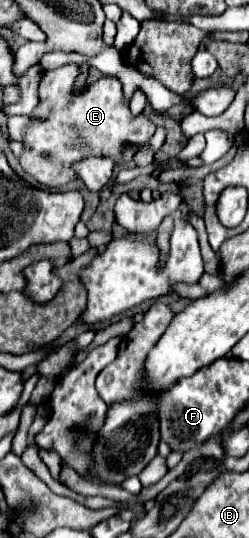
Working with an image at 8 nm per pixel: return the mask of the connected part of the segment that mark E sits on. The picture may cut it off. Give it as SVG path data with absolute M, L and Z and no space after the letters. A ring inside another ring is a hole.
M61 66L43 74L43 80L39 84L41 104L33 112L33 116L43 118L43 122L27 128L27 150L19 158L27 174L53 188L61 188L75 178L75 172L71 170L73 162L89 156L107 156L119 164L119 152L125 142L145 144L155 132L155 124L149 118L133 116L129 112L129 106L123 102L121 82L115 76L99 78L99 82L91 84L91 88L85 88L81 96L71 98L73 80L77 78L77 74L77 66ZM45 150L51 152L49 160L41 158L41 152Z

